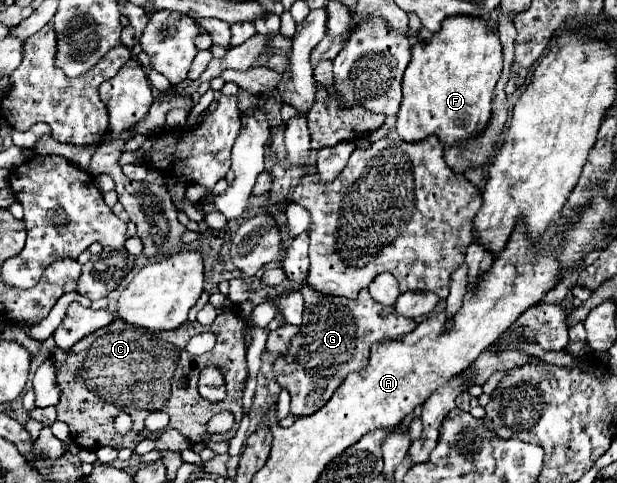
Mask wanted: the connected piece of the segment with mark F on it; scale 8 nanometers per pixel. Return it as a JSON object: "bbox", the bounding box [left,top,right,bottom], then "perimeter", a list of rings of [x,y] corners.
{"bbox":[396,16,502,146],"perimeter":[[[452,16],[438,34],[412,46],[412,60],[402,78],[402,104],[396,132],[406,142],[420,142],[436,134],[444,146],[462,144],[478,136],[490,116],[494,86],[502,72],[502,46],[486,20]]]}

